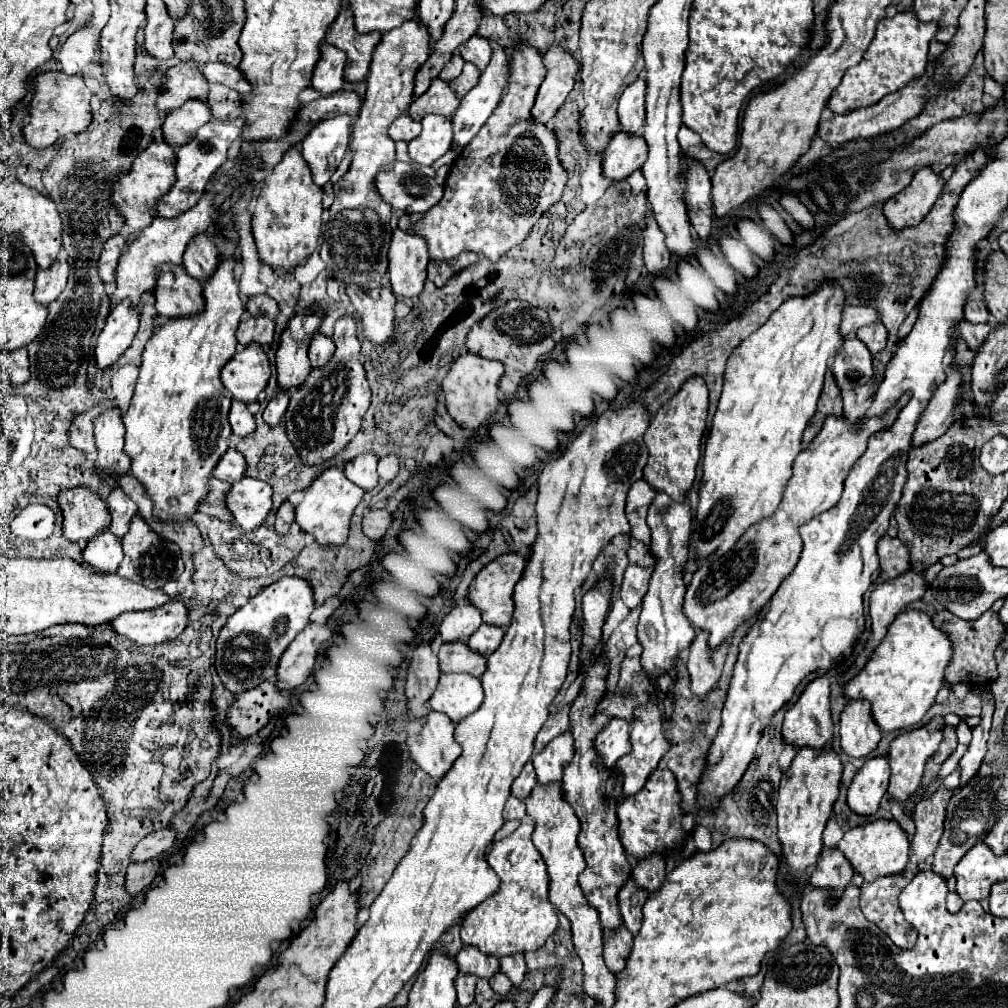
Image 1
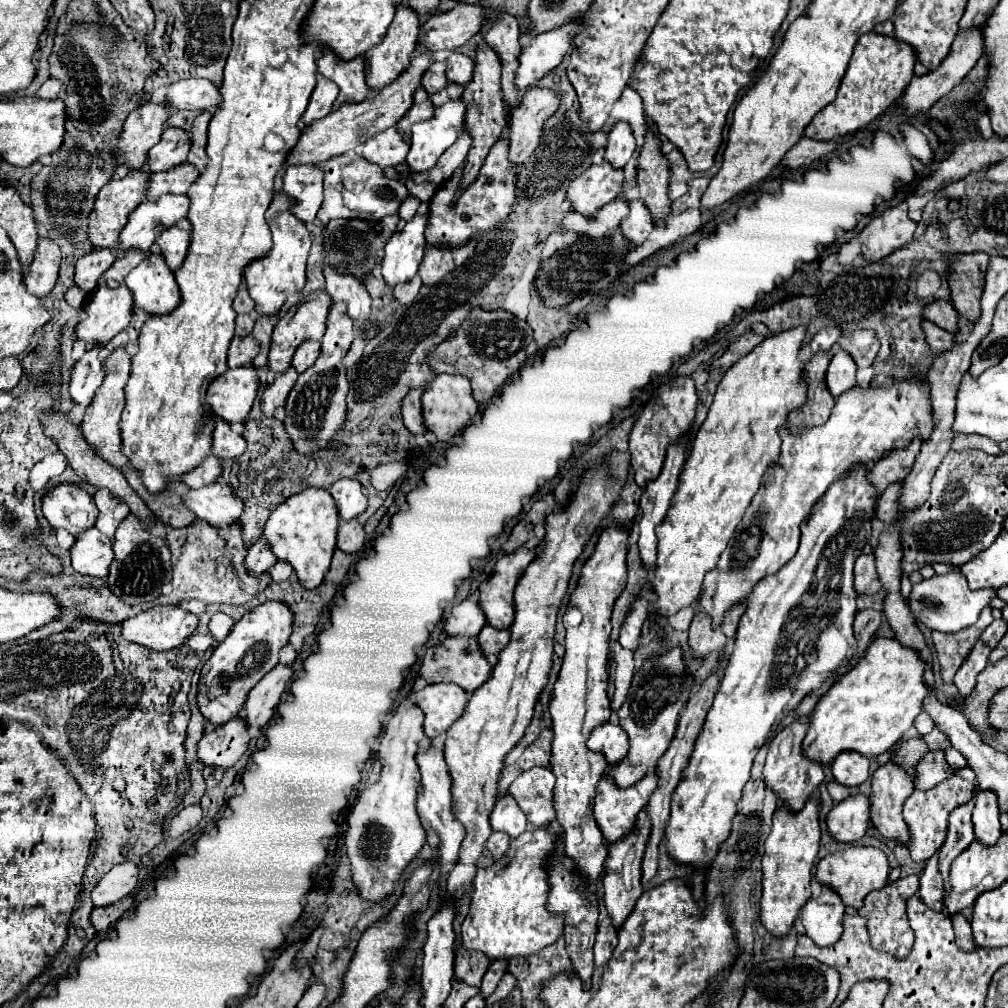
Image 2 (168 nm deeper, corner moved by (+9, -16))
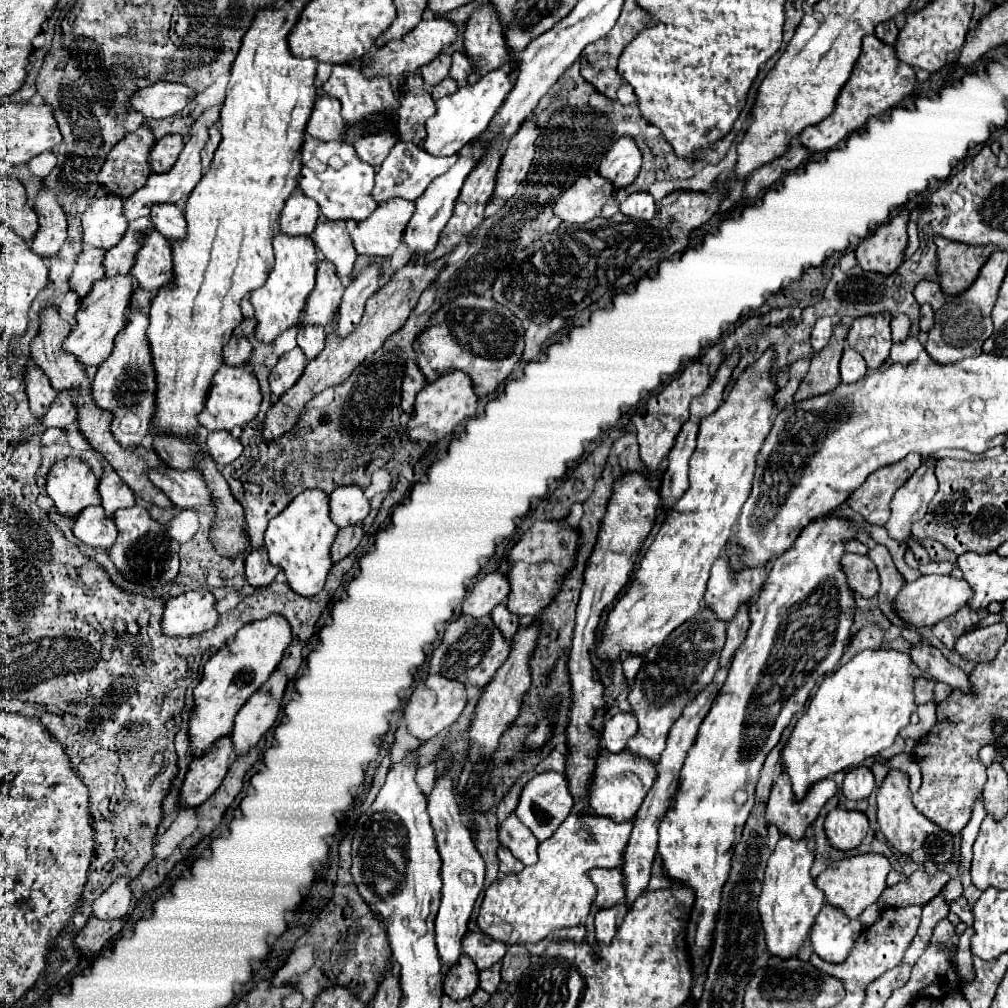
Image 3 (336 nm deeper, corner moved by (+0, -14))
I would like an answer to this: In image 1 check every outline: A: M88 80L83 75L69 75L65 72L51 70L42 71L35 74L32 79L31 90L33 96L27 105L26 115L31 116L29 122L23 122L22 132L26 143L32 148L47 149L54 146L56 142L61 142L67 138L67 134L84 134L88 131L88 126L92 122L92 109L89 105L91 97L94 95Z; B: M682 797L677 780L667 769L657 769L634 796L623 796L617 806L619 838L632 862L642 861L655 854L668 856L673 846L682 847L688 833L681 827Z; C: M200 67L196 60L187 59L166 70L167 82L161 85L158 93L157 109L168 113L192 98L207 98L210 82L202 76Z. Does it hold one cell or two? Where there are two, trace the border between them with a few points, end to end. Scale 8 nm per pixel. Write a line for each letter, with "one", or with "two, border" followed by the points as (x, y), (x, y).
A: one
B: one
C: one

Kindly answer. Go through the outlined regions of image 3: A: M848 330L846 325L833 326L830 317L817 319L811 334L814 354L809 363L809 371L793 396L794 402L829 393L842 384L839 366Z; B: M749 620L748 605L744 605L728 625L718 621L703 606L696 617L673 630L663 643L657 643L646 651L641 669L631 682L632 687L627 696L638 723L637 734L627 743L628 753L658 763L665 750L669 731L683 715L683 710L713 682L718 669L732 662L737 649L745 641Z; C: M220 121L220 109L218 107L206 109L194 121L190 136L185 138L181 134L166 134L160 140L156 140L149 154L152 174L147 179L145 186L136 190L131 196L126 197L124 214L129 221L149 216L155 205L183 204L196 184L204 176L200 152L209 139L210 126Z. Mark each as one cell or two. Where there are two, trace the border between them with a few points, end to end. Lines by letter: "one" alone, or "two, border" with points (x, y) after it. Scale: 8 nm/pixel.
A: two, border (834, 326), (828, 342), (818, 351), (814, 352)
B: two, border (726, 625), (724, 645), (718, 661), (720, 667)
C: two, border (185, 138), (173, 165), (161, 173), (152, 173)

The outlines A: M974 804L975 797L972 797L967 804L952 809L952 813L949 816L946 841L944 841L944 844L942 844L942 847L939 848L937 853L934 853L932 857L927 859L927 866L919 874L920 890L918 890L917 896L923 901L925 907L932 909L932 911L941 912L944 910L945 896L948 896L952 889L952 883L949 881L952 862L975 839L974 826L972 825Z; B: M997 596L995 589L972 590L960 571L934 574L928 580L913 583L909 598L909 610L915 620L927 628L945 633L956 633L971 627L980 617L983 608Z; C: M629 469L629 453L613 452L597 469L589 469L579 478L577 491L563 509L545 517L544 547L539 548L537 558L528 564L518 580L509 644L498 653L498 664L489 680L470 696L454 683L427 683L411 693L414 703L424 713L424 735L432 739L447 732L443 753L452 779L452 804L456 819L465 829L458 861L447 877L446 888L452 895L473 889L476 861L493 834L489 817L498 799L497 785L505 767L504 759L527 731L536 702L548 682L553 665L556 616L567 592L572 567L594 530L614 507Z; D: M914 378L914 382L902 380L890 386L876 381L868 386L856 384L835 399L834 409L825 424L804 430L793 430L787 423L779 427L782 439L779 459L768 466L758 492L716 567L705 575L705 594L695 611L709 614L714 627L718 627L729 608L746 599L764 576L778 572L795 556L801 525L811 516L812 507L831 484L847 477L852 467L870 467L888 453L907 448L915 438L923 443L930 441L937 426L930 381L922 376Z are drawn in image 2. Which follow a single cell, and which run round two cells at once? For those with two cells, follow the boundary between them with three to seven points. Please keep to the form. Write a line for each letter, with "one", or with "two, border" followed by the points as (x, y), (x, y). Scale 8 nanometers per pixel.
A: two, border (938, 852), (937, 867), (945, 895)
B: one
C: two, border (470, 696), (463, 708), (463, 712), (447, 731)
D: one

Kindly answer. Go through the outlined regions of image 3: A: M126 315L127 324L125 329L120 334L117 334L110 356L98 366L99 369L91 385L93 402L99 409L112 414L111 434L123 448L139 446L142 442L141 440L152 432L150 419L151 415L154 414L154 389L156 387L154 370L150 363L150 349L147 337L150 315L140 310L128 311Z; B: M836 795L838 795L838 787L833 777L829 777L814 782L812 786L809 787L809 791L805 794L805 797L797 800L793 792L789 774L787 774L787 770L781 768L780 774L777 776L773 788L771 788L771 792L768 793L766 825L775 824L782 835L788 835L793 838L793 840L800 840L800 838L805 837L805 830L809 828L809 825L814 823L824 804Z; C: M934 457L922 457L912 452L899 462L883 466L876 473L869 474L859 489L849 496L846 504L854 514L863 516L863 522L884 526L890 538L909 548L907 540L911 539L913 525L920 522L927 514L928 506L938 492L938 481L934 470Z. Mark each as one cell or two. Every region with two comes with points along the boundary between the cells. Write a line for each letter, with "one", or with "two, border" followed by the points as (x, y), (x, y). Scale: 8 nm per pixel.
A: one
B: one
C: two, border (923, 458), (917, 469), (892, 496), (889, 503), (889, 516), (884, 525)

